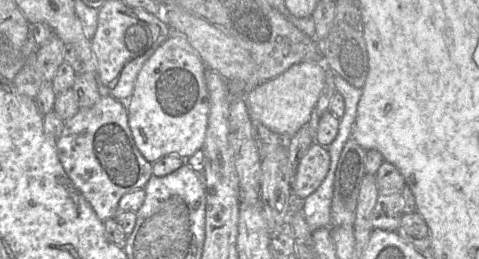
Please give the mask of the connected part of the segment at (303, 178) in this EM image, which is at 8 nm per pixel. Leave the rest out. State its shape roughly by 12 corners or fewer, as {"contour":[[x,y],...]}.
{"contour":[[315,142],[301,158],[292,193],[305,199],[330,170],[326,147]]}

